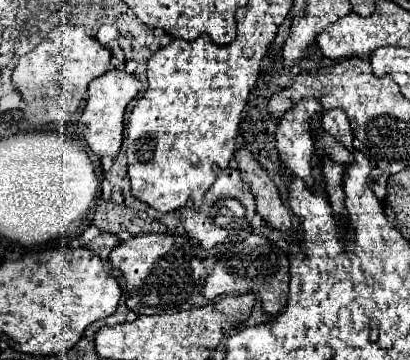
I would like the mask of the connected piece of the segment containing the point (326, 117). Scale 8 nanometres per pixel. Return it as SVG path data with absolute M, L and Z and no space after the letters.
M323 109L319 115L319 123L339 143L343 143L347 149L353 149L353 133L351 133L349 119L347 119L343 109L329 109L329 111Z

